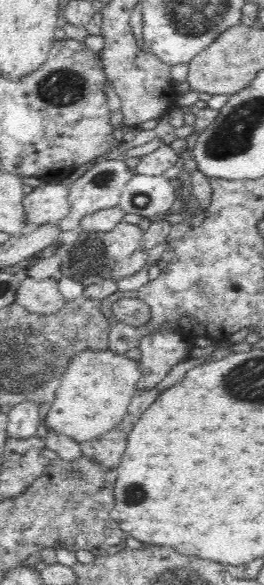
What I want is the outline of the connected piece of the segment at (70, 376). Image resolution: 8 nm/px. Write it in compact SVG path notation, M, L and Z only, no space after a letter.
M108 347L105 350L85 349L70 361L44 426L48 433L53 431L66 435L77 443L98 439L122 421L126 409L136 395L141 378L140 362L117 355Z

